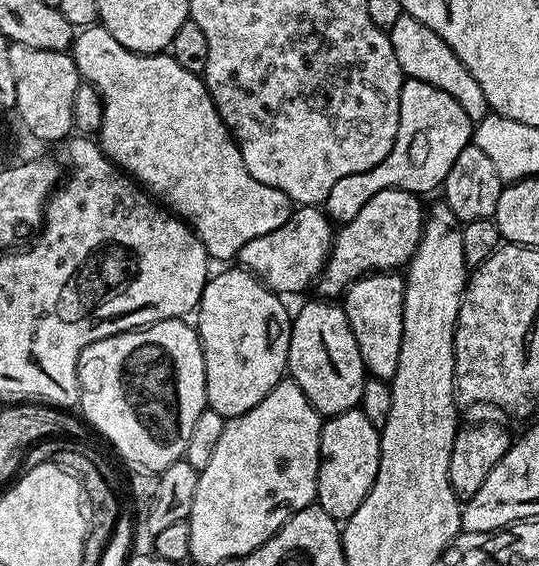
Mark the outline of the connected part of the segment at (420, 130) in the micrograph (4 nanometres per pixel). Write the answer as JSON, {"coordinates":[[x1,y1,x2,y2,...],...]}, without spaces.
{"coordinates":[[406,79,400,89,400,121,396,129,396,141,388,157,384,157,384,161,380,161,380,165,376,165,371,171,356,173,352,177,340,177,340,181,332,185,332,190,326,198,324,204,326,216,330,218,331,224,345,225,348,221,352,221,352,217,356,217,356,213,360,213,360,209,364,209,366,202,376,193,387,191,390,187,411,191,419,197,425,196,425,191,437,192,446,179,448,169,452,169,452,161,460,157,460,149,471,146,471,143,472,124,468,113,464,113,464,109,460,109,460,105,456,105,456,101,452,101,452,97,444,93,444,89,428,85,428,81]]}

